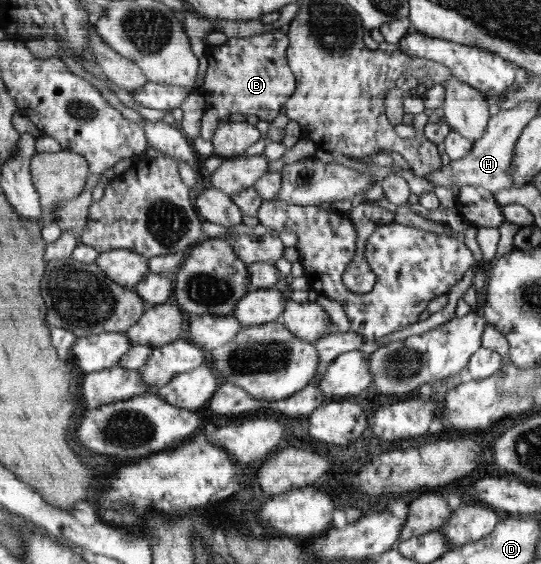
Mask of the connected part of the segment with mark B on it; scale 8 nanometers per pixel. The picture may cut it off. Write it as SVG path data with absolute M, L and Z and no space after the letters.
M280 31L251 37L231 37L217 47L207 49L208 68L200 92L205 102L200 137L211 140L219 127L219 118L232 113L257 115L260 121L273 122L285 102L296 91L296 75L288 64L289 38Z

